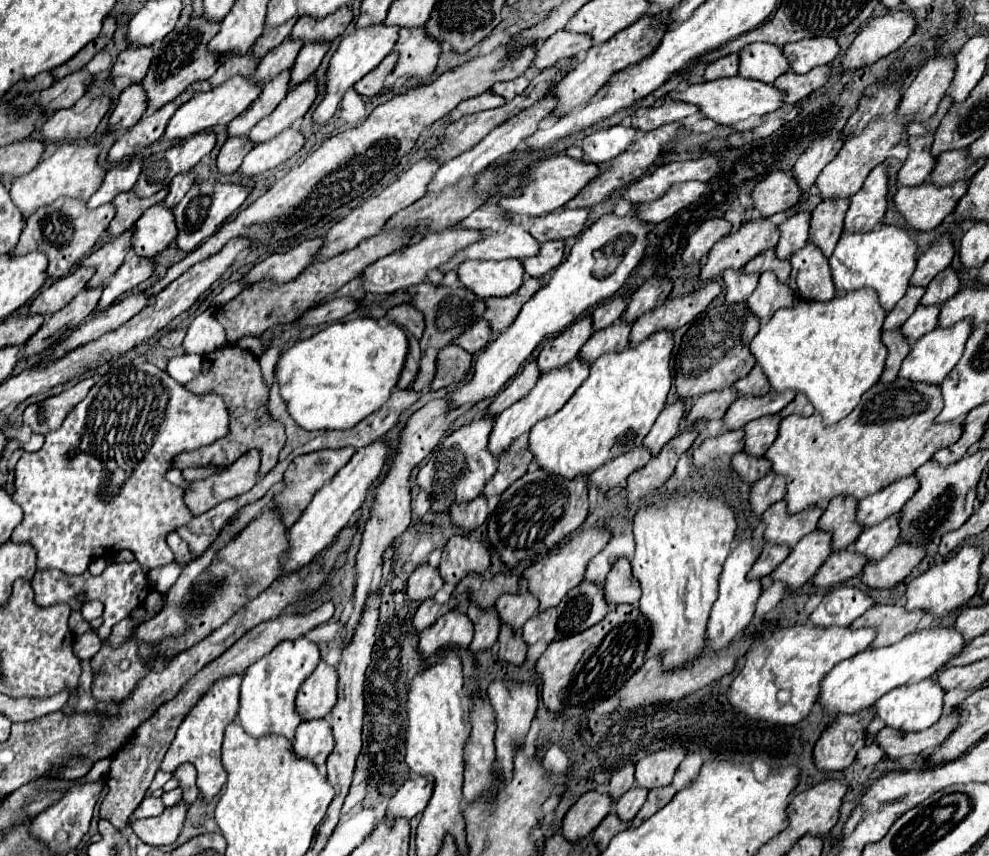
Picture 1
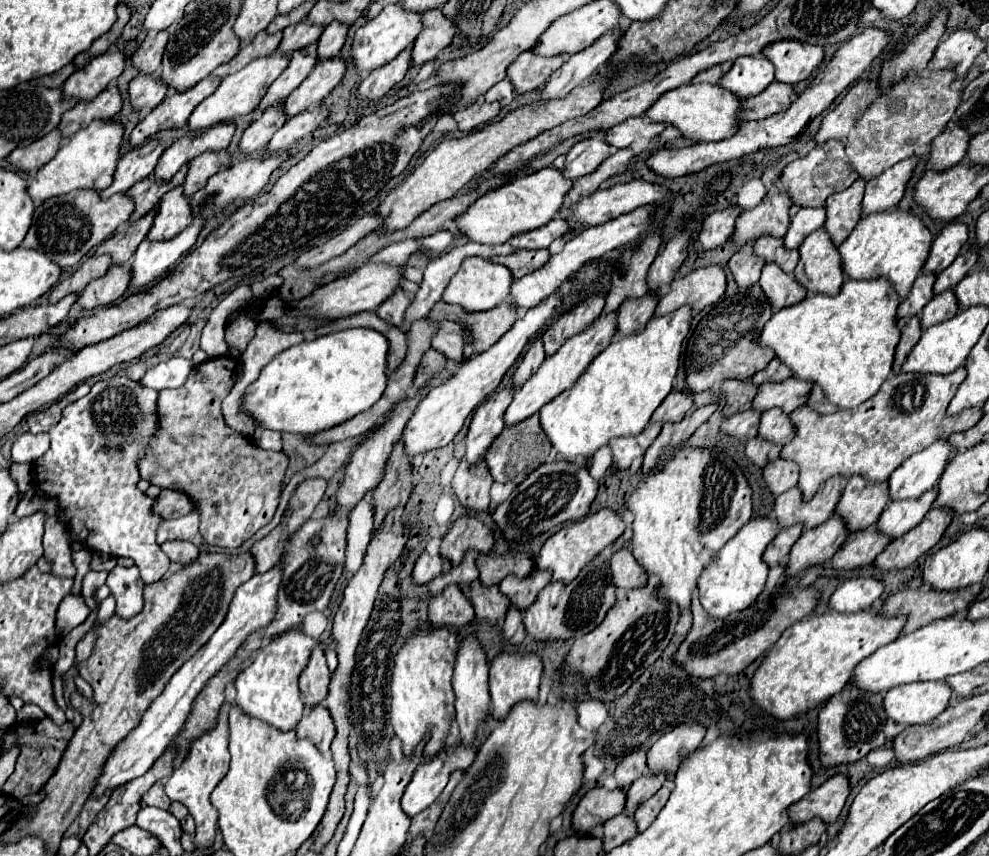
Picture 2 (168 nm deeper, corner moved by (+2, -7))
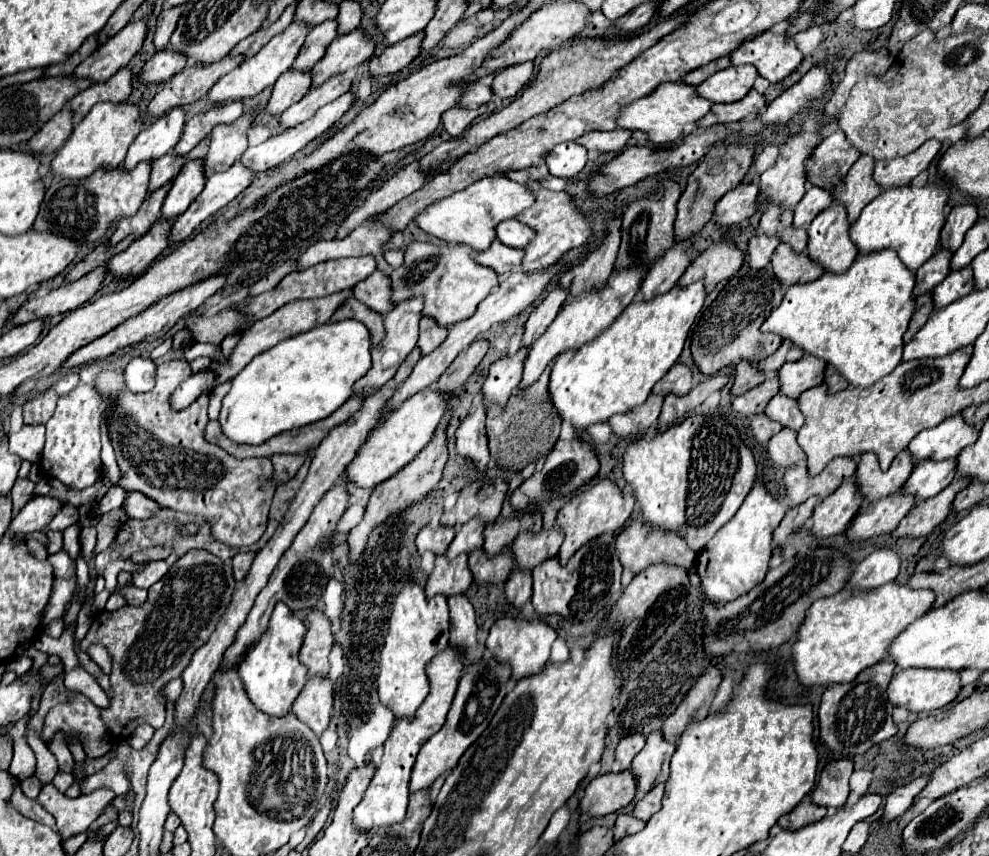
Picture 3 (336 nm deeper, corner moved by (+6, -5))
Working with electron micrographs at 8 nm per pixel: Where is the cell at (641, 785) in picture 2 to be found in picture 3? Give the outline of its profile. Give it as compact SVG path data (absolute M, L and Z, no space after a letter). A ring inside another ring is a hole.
M655 730L647 736L645 748L633 760L633 772L637 774L637 790L641 794L655 788L669 770L669 760L675 752L675 744L663 738L661 730Z

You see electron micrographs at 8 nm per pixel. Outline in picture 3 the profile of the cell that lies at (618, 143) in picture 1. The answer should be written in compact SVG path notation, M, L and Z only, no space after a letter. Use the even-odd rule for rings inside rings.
M563 142L557 148L553 148L543 158L543 162L553 176L567 180L567 178L577 176L583 170L587 162L587 150L579 146L577 142Z

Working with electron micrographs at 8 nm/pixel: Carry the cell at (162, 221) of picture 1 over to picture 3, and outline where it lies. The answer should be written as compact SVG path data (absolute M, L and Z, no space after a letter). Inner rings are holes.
M189 160L181 172L177 174L171 192L165 198L165 204L161 208L161 218L175 218L183 214L189 204L199 196L199 192L205 186L203 176L203 160Z

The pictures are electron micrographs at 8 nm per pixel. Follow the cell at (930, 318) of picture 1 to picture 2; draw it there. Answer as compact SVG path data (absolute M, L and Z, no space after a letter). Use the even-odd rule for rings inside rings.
M947 290L939 296L933 296L933 300L923 308L919 320L921 320L921 328L927 330L939 322L945 322L949 318L953 318L957 314L957 300L953 290Z

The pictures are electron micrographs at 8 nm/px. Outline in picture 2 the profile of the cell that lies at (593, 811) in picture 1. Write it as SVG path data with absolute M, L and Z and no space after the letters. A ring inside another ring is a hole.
M593 788L581 798L579 806L573 812L573 830L577 834L589 836L595 826L621 814L623 808L625 808L625 792L623 790Z

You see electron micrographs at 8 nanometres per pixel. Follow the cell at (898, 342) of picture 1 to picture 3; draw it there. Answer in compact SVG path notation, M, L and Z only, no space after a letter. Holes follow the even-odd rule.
M927 292L927 294L923 294L923 296L917 298L915 314L913 314L913 318L909 322L909 328L905 332L905 344L923 328L923 324L929 320L929 316L933 314L933 310L935 310L935 306L931 304L931 292Z

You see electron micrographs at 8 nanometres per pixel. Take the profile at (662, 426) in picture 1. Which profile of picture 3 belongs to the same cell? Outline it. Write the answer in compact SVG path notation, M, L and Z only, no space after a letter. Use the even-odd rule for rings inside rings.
M677 362L675 368L671 368L671 372L667 372L667 376L663 376L663 380L659 380L659 384L655 384L653 394L663 394L663 396L667 396L669 392L687 394L691 388L693 388L693 382L691 382L689 366Z

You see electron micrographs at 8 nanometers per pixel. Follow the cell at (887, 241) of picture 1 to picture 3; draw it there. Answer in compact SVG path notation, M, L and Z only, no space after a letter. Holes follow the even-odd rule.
M905 184L883 190L873 202L863 208L857 222L851 224L851 238L861 254L893 248L899 252L899 258L909 270L917 270L937 250L939 234L945 224L943 210L949 204L949 196L951 190L939 184L925 184L921 188Z

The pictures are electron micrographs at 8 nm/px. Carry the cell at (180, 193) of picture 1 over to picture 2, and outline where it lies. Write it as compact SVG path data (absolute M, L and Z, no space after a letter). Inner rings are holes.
M205 152L199 158L191 160L185 176L185 184L183 184L183 194L191 196L199 188L203 188L203 184L217 172L219 164L229 164L229 156L223 156L223 160L219 160L217 152Z

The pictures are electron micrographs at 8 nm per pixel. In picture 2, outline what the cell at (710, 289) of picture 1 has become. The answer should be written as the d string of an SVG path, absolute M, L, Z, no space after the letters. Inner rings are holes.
M719 266L699 268L699 270L691 272L691 274L687 274L685 278L673 280L669 292L659 298L659 306L655 308L655 314L653 314L653 316L655 316L655 318L667 316L667 314L675 312L679 306L687 306L687 304L691 306L693 314L699 314L703 308L715 304L723 294L725 294L725 272L723 272L723 268L719 268Z

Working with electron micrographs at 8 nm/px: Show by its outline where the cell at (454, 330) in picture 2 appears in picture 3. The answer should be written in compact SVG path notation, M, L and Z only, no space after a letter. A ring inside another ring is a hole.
M421 318L421 322L419 322L419 342L417 342L421 354L433 352L445 338L447 338L447 328L439 326L431 318Z

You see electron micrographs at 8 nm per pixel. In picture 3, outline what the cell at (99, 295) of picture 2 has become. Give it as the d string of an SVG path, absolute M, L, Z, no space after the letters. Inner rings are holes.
M169 218L169 220L157 220L149 232L145 232L143 236L135 238L135 242L115 254L107 268L109 272L115 276L115 278L127 278L127 276L133 276L133 274L139 274L143 272L145 268L149 268L149 264L159 256L163 254L163 250L169 246L169 232L173 228L177 218Z

